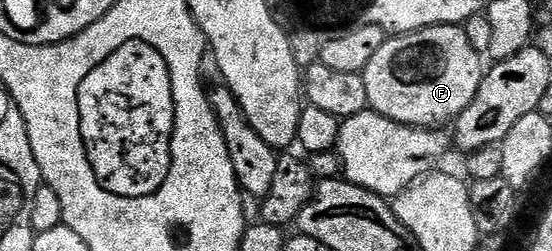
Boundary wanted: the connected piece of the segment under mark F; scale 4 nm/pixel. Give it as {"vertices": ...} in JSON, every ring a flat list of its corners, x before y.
{"vertices":[[448,23,438,27,424,27,421,31,410,31,408,35,393,35,386,38,383,49,367,61,367,69,361,72,363,85,367,85,367,101,376,115,387,117,408,127,441,129,452,124,475,101,475,93,481,88,483,56,471,49,464,26]]}

